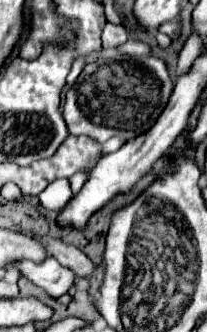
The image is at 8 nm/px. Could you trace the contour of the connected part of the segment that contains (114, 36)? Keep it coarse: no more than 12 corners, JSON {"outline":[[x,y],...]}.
{"outline":[[108,22],[102,31],[104,49],[128,40],[122,25]]}

